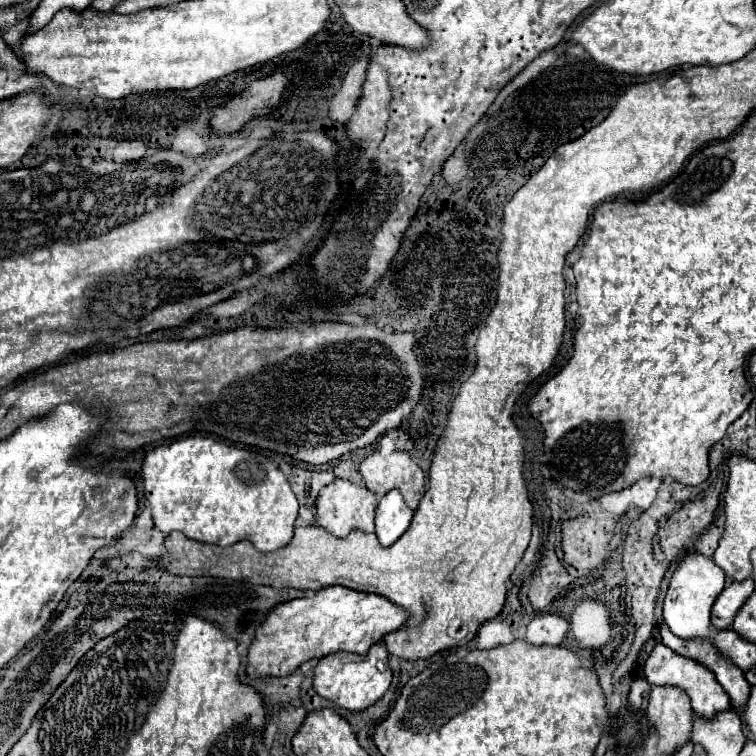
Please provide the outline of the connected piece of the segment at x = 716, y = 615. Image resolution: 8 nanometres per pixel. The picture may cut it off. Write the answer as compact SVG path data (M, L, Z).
M744 579L740 583L730 583L722 593L720 599L716 599L712 607L712 625L716 631L730 629L734 623L734 617L738 615L740 607L746 603L746 599L754 593L754 581Z

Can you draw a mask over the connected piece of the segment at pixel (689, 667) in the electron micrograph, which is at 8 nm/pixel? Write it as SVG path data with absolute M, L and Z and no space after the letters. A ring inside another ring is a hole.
M662 643L654 647L654 651L650 653L646 665L644 665L644 675L648 679L648 683L652 685L670 685L670 687L680 687L682 691L686 691L686 695L692 701L692 711L702 717L702 719L714 719L718 713L728 711L730 699L728 693L720 687L720 683L716 683L716 677L712 675L712 671L700 667L700 663L692 663L692 659L684 659L682 655L676 655L672 649L664 647Z

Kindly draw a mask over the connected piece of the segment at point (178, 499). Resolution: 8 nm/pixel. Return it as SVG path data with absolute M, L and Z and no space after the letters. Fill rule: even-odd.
M187 435L146 453L142 483L154 523L164 535L182 531L190 539L220 547L248 539L264 553L288 545L294 535L298 499L286 475L262 453L226 445L212 436Z

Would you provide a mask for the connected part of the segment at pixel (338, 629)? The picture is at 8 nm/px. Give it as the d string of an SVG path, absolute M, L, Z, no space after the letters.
M340 585L324 587L308 597L282 603L276 611L272 611L272 615L268 615L264 627L256 631L256 639L248 653L246 673L250 677L286 677L304 661L314 657L320 659L338 651L368 653L370 645L382 641L384 635L402 629L408 615L410 613L404 607L388 603L382 595L354 591Z

